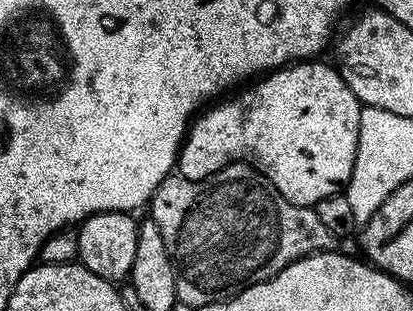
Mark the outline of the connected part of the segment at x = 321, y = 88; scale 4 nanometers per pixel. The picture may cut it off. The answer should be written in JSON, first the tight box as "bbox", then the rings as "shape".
{"bbox":[179,62,362,206],"shape":[[[297,62],[278,68],[248,86],[253,88],[245,87],[245,92],[237,100],[221,99],[205,107],[193,119],[180,146],[179,175],[191,180],[204,180],[221,172],[228,164],[243,162],[261,172],[282,198],[295,204],[314,206],[322,202],[322,198],[337,195],[347,185],[354,170],[362,105],[331,63],[316,63],[320,62]]]}

